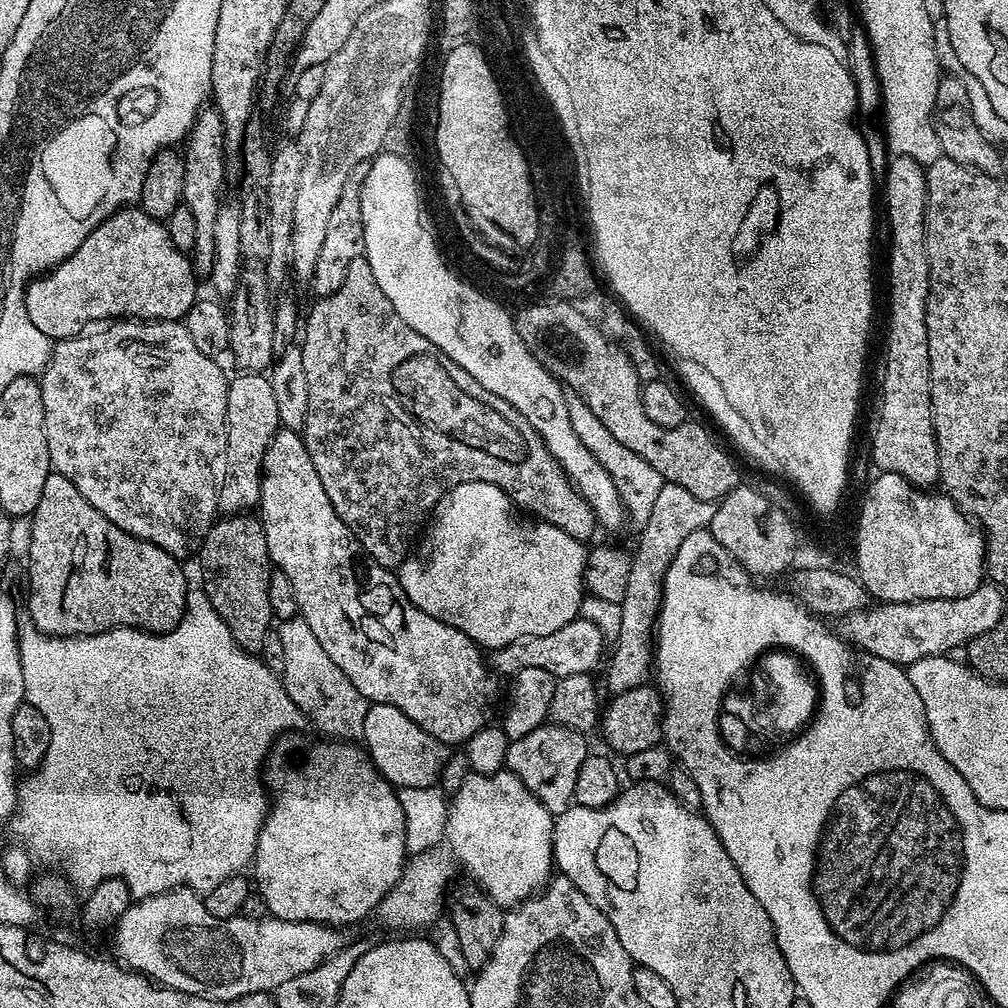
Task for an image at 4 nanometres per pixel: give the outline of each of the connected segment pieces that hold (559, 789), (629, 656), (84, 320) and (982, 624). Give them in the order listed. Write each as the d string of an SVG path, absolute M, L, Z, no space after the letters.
M545 722L540 727L530 730L522 738L511 741L504 759L507 771L512 772L538 798L542 806L553 814L564 812L573 807L574 782L582 762L590 753L585 733L576 732L561 724Z
M664 483L658 490L658 498L650 509L650 518L639 529L640 541L636 553L631 553L629 582L626 584L625 597L619 602L622 610L621 633L614 641L616 649L612 658L607 659L609 693L625 692L631 688L647 685L654 668L654 633L656 618L660 615L660 601L666 570L678 554L678 546L690 538L690 534L707 529L714 518L716 504L711 500L694 498L690 490L682 490L677 484Z
M125 206L110 218L106 218L70 254L59 261L56 267L29 280L24 290L26 314L30 314L30 322L42 330L48 339L55 342L67 336L76 336L95 320L114 320L131 318L133 320L175 320L183 321L190 306L196 303L198 277L192 261L185 253L179 252L170 242L167 227L161 221L150 218L138 206Z
M984 582L978 590L974 590L974 594L966 594L962 598L919 600L909 604L876 602L867 608L839 617L835 621L834 628L838 635L847 640L849 644L862 648L865 652L874 654L878 658L886 658L886 662L909 666L927 656L942 656L951 653L951 648L963 649L969 640L982 634L990 626L994 626L1006 615L1004 600L1006 600L1005 593L1001 592L997 585Z

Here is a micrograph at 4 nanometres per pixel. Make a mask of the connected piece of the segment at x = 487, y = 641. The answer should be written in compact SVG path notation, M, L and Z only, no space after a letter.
M462 482L458 486L454 486L451 492L447 492L432 509L430 519L427 521L414 551L400 563L398 575L406 598L410 598L410 602L414 606L418 606L418 610L426 610L426 614L462 630L462 634L466 634L475 644L479 644L481 649L489 650L488 648L504 648L507 644L508 647L515 645L517 640L527 636L545 636L554 630L562 630L562 626L577 619L580 615L580 603L586 596L585 555L586 548L581 541L570 538L570 534L566 534L566 530L562 530L558 526L546 524L543 520L535 518L525 518L512 503L510 497L498 486L494 486L490 482Z

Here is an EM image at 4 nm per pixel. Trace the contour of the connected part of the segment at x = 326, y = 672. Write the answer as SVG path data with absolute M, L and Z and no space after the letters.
M299 618L281 620L278 624L282 650L284 651L284 668L287 690L298 710L316 728L325 732L325 737L336 742L356 742L363 737L366 726L366 714L370 701L330 662L330 654L322 650L318 638L314 638L314 630L306 626Z

